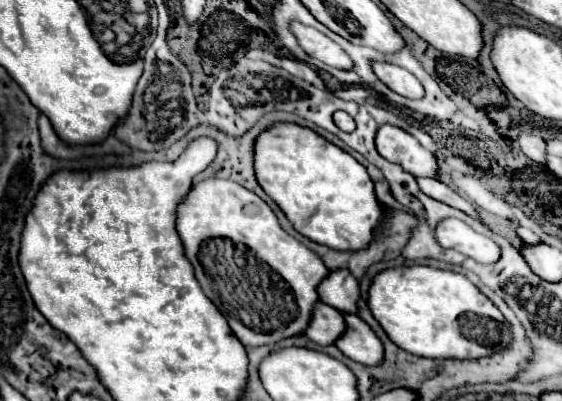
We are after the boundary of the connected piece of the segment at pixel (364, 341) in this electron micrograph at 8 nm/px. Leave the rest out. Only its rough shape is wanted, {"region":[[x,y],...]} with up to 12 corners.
{"region":[[346,316],[348,332],[336,344],[364,366],[380,366],[380,338],[358,316]]}

